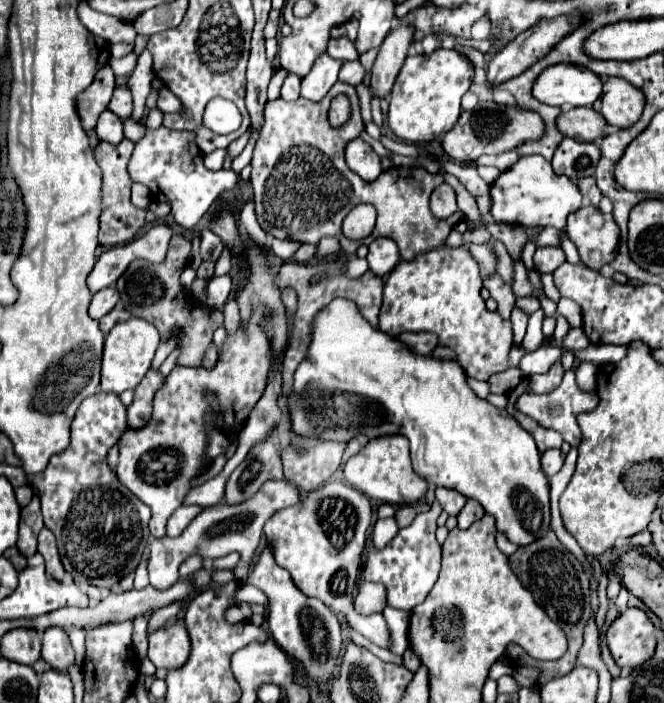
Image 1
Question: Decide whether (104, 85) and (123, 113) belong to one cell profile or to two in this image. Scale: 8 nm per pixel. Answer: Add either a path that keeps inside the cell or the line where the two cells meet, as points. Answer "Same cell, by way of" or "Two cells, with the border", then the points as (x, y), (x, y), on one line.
Two cells, with the border (108, 108), (114, 89), (119, 84)

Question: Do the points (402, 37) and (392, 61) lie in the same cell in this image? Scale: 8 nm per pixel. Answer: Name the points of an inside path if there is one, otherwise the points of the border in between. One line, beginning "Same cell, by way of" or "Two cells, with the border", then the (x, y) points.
Same cell, by way of (391, 46)

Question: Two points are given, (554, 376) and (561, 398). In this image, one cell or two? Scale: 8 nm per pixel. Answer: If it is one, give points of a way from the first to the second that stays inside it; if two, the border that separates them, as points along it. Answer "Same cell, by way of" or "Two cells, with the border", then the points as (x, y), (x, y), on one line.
Two cells, with the border (516, 401), (524, 393), (552, 393), (556, 387), (560, 386), (565, 371)

